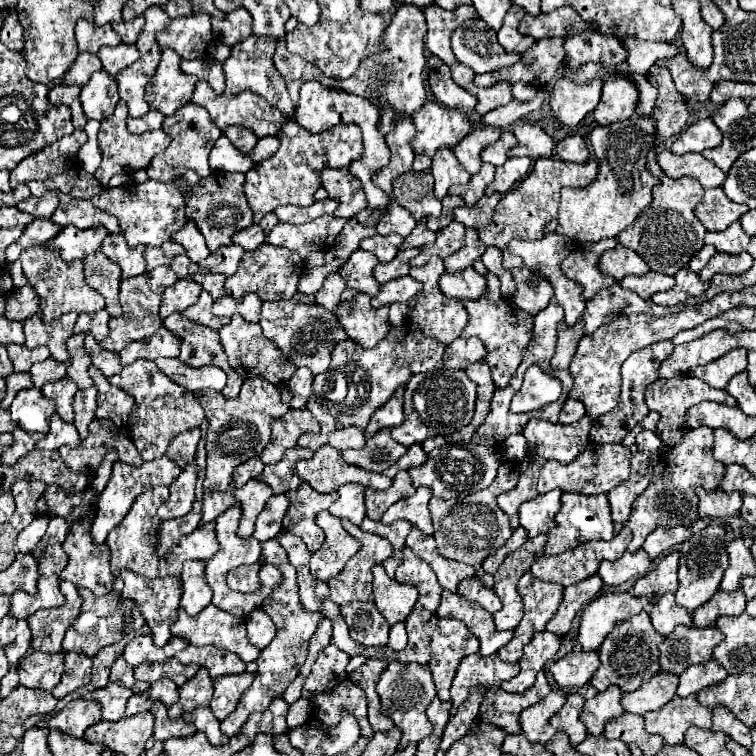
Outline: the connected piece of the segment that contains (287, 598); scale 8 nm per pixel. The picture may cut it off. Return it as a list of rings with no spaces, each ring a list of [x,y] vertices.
[[[270,539],[266,543],[262,543],[262,563],[272,563],[282,571],[282,585],[272,591],[264,603],[262,609],[270,615],[270,619],[274,621],[274,625],[278,627],[276,637],[272,639],[272,643],[260,653],[258,657],[258,671],[256,671],[256,679],[252,683],[252,687],[248,687],[248,691],[242,695],[240,705],[236,707],[236,711],[222,721],[222,733],[228,737],[234,737],[244,723],[248,721],[248,717],[256,711],[266,711],[268,705],[276,699],[282,697],[282,693],[288,689],[288,685],[296,679],[296,675],[300,673],[300,667],[304,665],[304,659],[308,655],[308,641],[316,631],[316,625],[324,619],[324,615],[320,613],[310,613],[304,611],[300,605],[300,597],[296,593],[296,569],[292,569],[288,555],[284,553],[284,547],[276,541]]]

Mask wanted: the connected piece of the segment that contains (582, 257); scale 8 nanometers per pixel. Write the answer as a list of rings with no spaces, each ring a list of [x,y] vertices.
[[[598,241],[596,245],[578,245],[562,263],[562,273],[580,283],[582,285],[582,297],[588,301],[596,295],[598,289],[610,287],[614,283],[612,277],[600,273],[600,269],[596,267],[598,257],[602,255],[602,251],[608,251],[616,245],[616,241]]]

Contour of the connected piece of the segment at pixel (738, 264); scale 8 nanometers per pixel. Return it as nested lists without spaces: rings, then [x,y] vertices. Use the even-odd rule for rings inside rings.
[[[716,253],[712,261],[700,271],[700,277],[704,281],[710,281],[716,273],[726,273],[726,275],[740,275],[752,267],[754,259],[750,253],[740,253],[740,255],[728,255],[728,253]]]

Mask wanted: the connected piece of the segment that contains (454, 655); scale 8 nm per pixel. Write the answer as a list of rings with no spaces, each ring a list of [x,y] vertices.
[[[438,619],[438,627],[432,633],[432,661],[428,663],[434,683],[436,683],[436,691],[440,701],[448,701],[450,699],[450,683],[454,679],[454,673],[462,661],[462,657],[470,655],[470,653],[478,653],[478,639],[468,631],[468,627],[458,621],[458,619]]]

